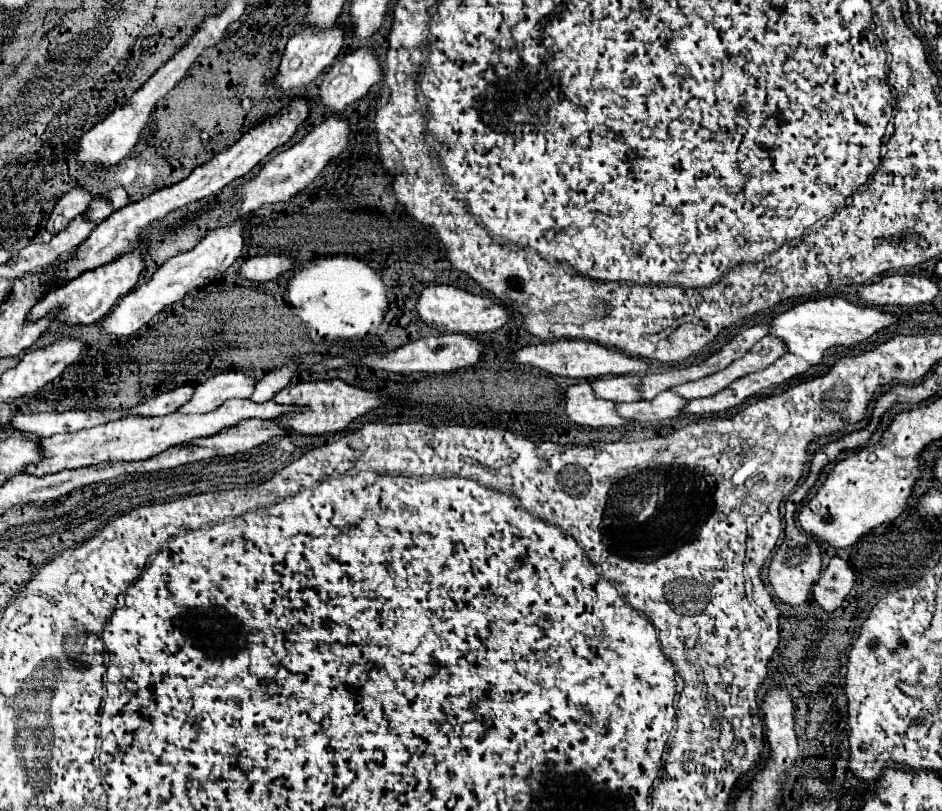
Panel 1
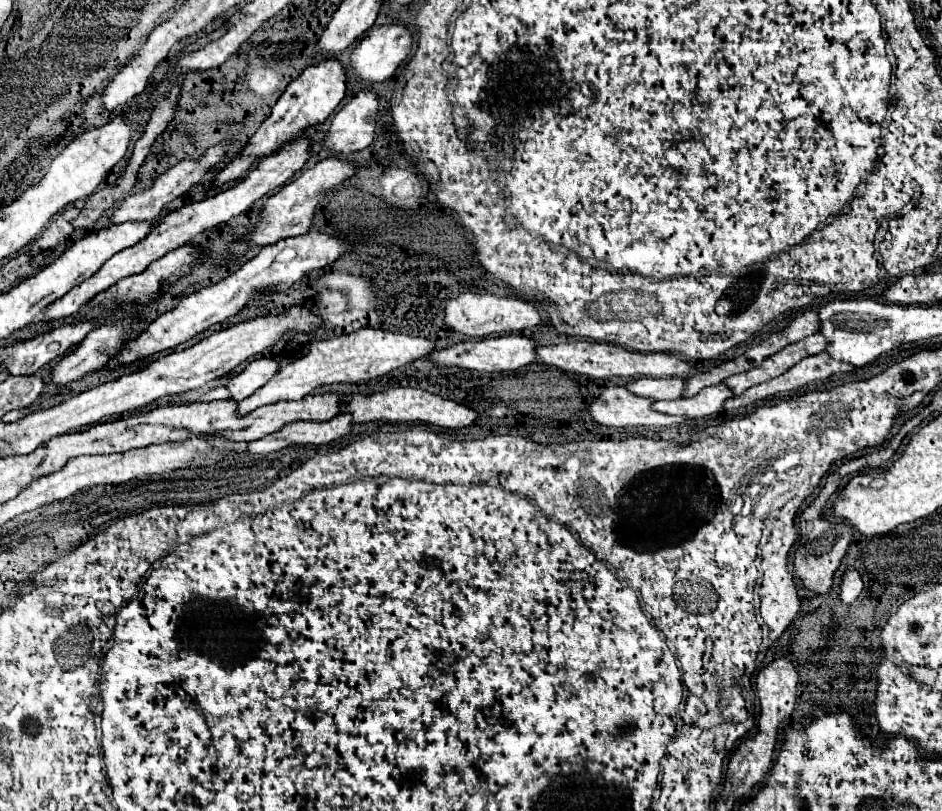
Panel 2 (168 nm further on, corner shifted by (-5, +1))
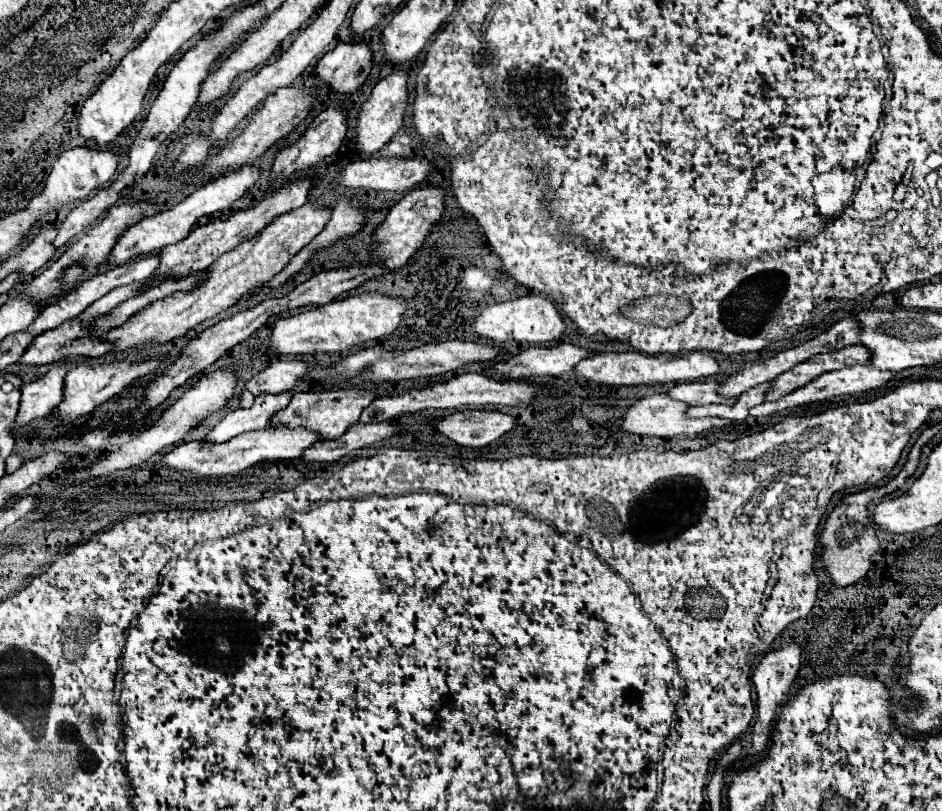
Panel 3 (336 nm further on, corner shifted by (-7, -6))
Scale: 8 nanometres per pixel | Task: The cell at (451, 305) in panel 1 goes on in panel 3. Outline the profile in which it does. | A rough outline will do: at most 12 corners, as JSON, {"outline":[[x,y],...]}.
{"outline":[[538,293],[486,307],[472,331],[496,345],[542,345],[566,331]]}

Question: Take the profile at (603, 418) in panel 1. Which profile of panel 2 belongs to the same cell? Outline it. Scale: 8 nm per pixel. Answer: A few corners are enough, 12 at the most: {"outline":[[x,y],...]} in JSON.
{"outline":[[622,386],[590,402],[602,426],[662,428],[686,418],[660,414]]}

